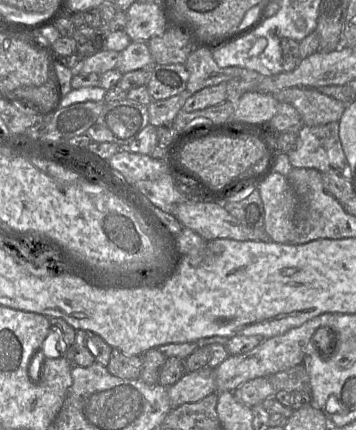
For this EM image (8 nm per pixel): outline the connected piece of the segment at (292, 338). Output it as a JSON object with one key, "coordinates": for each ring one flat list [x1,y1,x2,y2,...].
{"coordinates":[[321,314,300,327,292,328,286,333,263,340,253,350,229,357,214,370,214,378,217,384,216,393,234,392,244,383,260,378,269,377,278,372,285,371,298,365,302,365,307,354,307,347,315,332,324,327,329,319,338,318,338,314]]}

